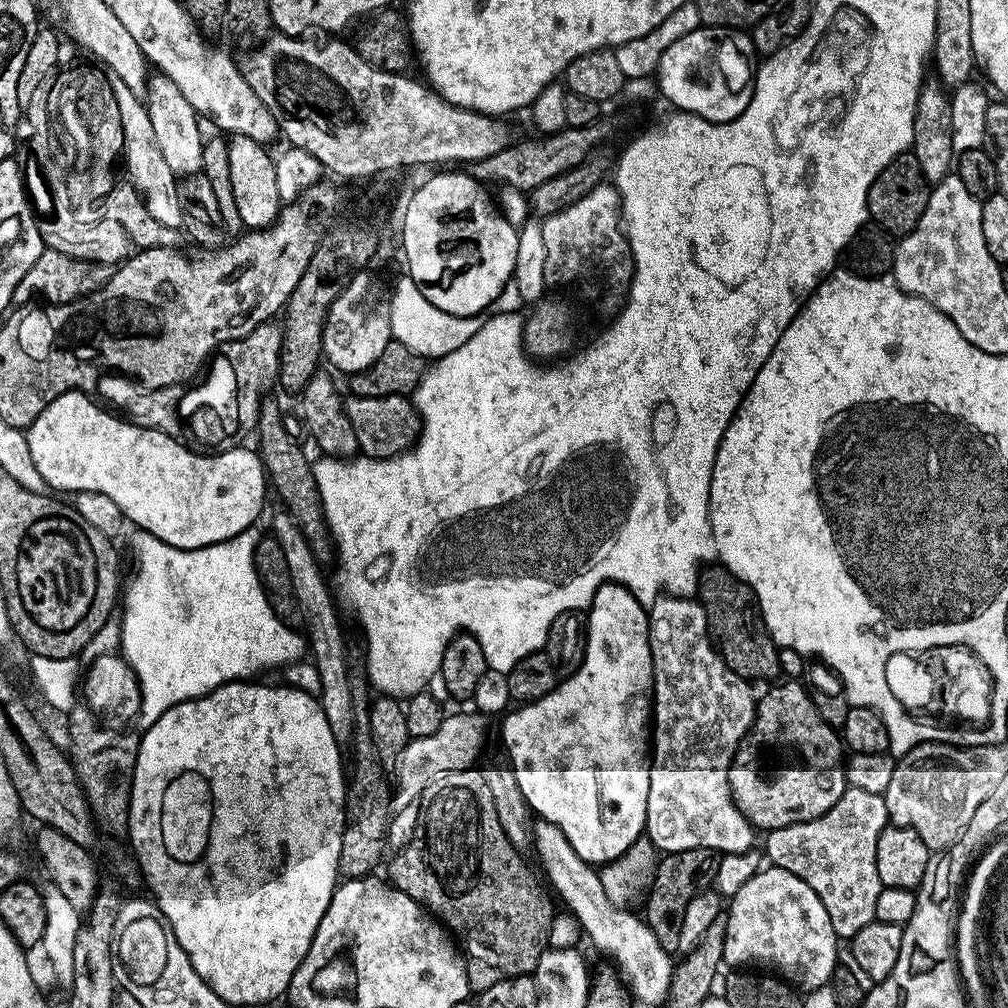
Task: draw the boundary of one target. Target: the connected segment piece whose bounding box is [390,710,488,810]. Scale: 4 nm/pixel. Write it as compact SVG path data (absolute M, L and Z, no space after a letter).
M472 710L460 712L457 716L448 714L445 715L442 726L434 730L434 734L409 739L395 765L396 780L394 776L394 791L390 796L391 807L397 810L419 800L424 788L430 786L430 782L434 782L434 778L442 774L473 767L484 748L484 739L488 736L488 724L484 720L487 719L483 715Z

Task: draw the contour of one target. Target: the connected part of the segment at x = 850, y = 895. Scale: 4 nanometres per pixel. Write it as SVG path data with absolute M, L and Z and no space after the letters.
M847 787L842 798L838 798L838 802L830 810L826 810L826 814L810 822L798 822L790 826L771 829L767 833L768 841L764 846L762 845L762 848L767 859L775 867L790 870L790 874L802 878L802 882L806 882L806 886L810 886L810 890L818 894L822 906L826 906L826 914L830 914L830 926L834 926L837 937L850 938L858 934L862 926L876 919L878 894L882 887L878 878L876 851L878 850L878 838L889 823L883 796Z

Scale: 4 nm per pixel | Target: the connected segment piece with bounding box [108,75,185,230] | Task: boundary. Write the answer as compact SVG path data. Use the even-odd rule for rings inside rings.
M109 75L108 81L114 90L114 99L118 101L118 114L122 114L122 134L124 135L122 160L123 163L128 163L127 179L142 195L146 210L153 218L156 218L162 226L177 230L183 229L185 220L178 198L178 177L170 170L170 165L166 162L165 155L162 154L162 146L158 146L158 138L154 135L154 126L150 123L147 103L136 97L121 78Z

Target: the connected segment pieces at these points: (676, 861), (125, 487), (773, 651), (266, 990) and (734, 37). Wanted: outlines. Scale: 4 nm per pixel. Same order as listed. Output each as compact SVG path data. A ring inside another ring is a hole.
M708 848L669 852L659 857L650 880L652 889L648 892L648 905L642 911L642 916L647 920L650 930L654 930L654 938L658 938L664 948L676 948L678 934L682 934L682 918L686 914L686 906L690 906L690 898L694 898L707 885L704 883L707 880L709 883L715 877L717 861L717 853Z
M84 390L64 392L54 398L54 402L47 404L42 414L38 414L38 418L34 418L26 430L30 458L34 458L34 466L38 466L38 474L42 474L49 489L57 488L69 494L107 494L118 510L122 510L129 525L136 524L132 526L139 531L154 534L154 538L186 550L205 548L229 540L257 523L256 519L264 508L264 495L270 492L259 451L252 449L251 452L243 446L215 454L193 451L187 443L179 444L181 441L177 437L162 430L143 428L141 424L134 424L127 418L113 414L107 407L99 408L88 395Z
M723 566L705 567L699 573L698 583L703 587L712 631L717 635L714 643L726 666L730 666L734 674L749 682L768 680L771 676L779 677L779 647L768 633L768 627L762 618L760 605L756 603L756 595L752 593L751 586Z
M236 680L232 684L218 686L213 692L206 693L205 696L187 700L178 706L170 706L170 710L166 710L166 714L162 714L158 718L158 722L154 722L154 726L143 729L140 736L140 748L136 752L136 764L130 773L128 831L126 836L127 839L132 839L133 849L131 848L131 851L134 853L136 863L140 866L143 883L146 885L146 888L148 884L149 890L152 891L150 893L151 899L162 910L162 914L166 918L170 930L174 930L174 938L178 938L178 946L182 946L182 950L186 950L186 954L190 958L194 970L198 970L198 974L211 986L214 994L218 994L218 998L225 1000L229 1006L236 1006L236 1004L268 1004L271 1000L276 1000L279 996L283 997L287 993L290 982L294 978L294 974L298 970L302 958L306 958L306 950L310 950L310 942L314 938L314 934L318 930L318 926L322 922L326 910L330 906L332 893L338 887L338 877L340 876L338 858L342 850L342 834L344 833L344 817L346 815L344 811L346 764L345 761L344 764L340 761L342 746L334 738L333 732L330 731L330 722L326 722L326 714L322 710L319 699L313 693L311 696L310 693L303 692L300 688L279 688L276 684L256 683L260 682Z
M701 26L694 29L686 38L678 38L666 54L662 54L660 65L656 67L654 76L659 83L660 95L668 99L673 109L681 112L692 112L715 124L725 124L742 114L752 97L754 83L754 49L752 37L747 31L730 28L710 28Z

